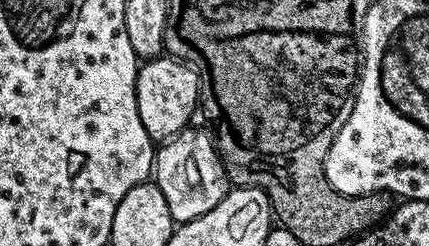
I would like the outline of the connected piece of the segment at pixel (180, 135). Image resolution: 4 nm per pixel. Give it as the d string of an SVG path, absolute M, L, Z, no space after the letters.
M196 126L184 128L156 149L152 175L159 190L163 190L167 210L171 210L177 224L185 224L207 214L207 210L215 210L227 191L225 167L221 164L214 137L200 132Z

